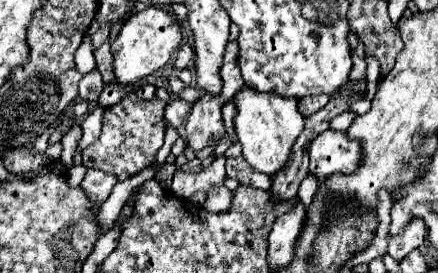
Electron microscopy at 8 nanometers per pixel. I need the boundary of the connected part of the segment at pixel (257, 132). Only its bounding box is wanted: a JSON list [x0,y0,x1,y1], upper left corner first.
[234,88,304,176]

